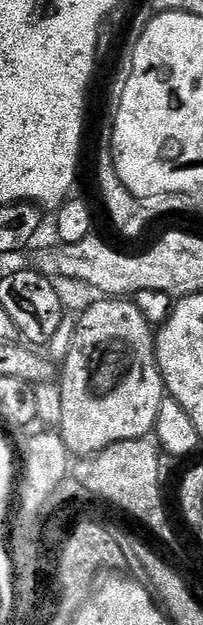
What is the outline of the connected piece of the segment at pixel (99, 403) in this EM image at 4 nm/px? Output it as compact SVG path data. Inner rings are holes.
M98 298L81 313L72 330L70 348L59 368L62 418L58 433L73 457L95 456L106 450L106 446L114 446L114 442L143 440L155 429L158 406L166 399L166 389L156 365L153 325L148 324L131 299Z

